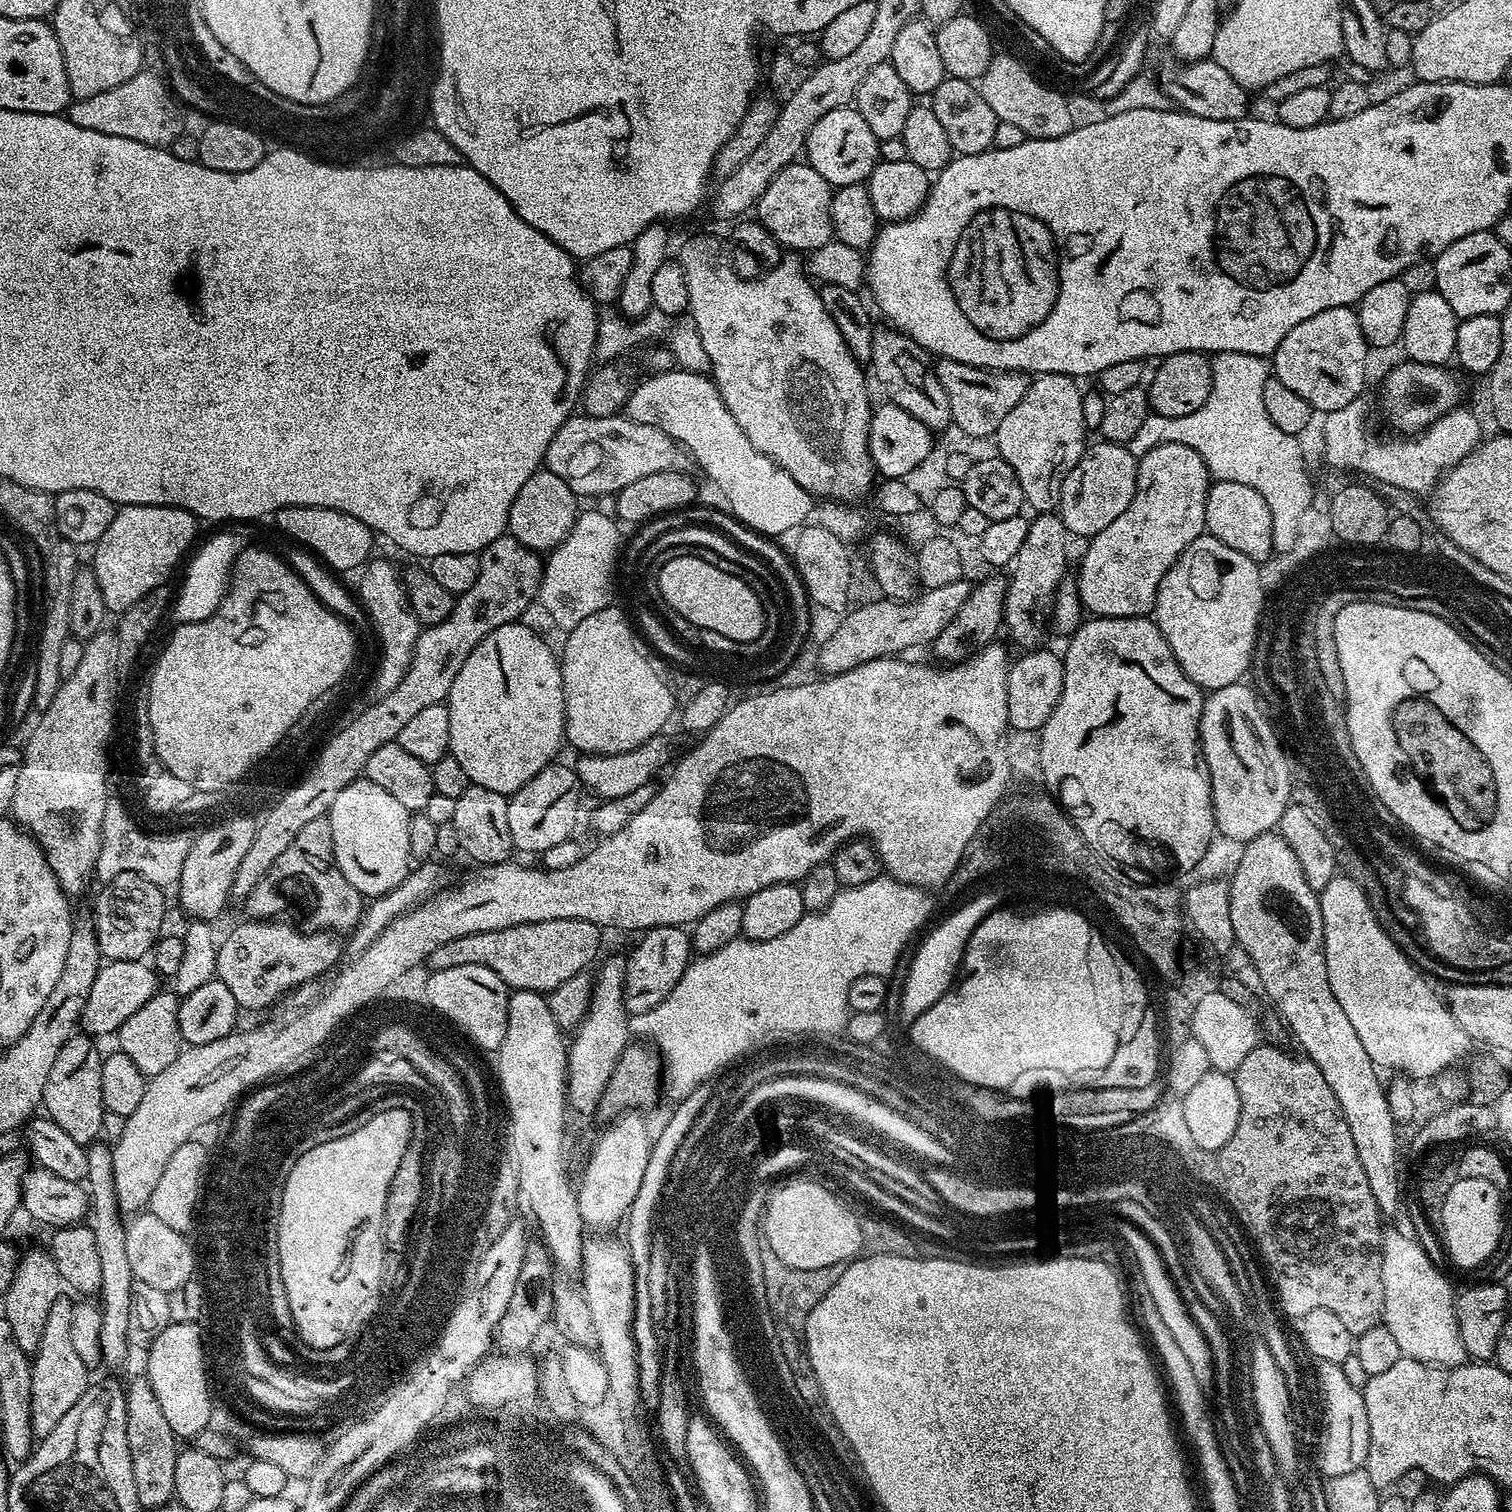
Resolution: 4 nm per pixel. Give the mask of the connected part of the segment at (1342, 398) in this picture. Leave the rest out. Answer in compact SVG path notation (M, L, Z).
M1331 308L1298 322L1271 357L1275 379L1290 386L1294 394L1306 398L1317 413L1325 414L1349 405L1362 396L1364 375L1368 372L1370 346L1364 340L1362 326L1356 317L1356 308Z

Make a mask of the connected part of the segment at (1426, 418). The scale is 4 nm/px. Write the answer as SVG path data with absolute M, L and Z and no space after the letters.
M1410 359L1403 363L1394 365L1384 380L1384 416L1397 428L1397 433L1422 433L1461 403L1460 384L1447 372L1447 367L1439 364L1423 364Z

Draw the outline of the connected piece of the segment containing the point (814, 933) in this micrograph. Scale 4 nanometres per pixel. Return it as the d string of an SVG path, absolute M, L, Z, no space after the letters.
M881 874L876 879L859 884L853 888L845 887L836 893L835 898L826 906L826 910L821 912L810 912L805 914L797 924L790 926L786 934L778 934L778 938L769 940L750 940L747 938L737 938L732 940L722 950L709 952L701 955L700 960L693 959L689 963L687 970L682 974L682 978L674 986L674 990L654 1010L635 1013L630 1020L630 1028L633 1033L636 1032L645 1041L653 1040L655 1051L662 1061L662 1092L665 1097L669 1096L672 1102L686 1098L694 1086L709 1083L719 1068L727 1066L731 1060L736 1060L751 1044L759 1042L763 1036L768 1036L771 1032L817 1032L820 1036L832 1036L835 1032L843 1033L847 1026L850 1009L848 1006L848 995L850 994L850 985L854 983L854 978L862 978L862 974L878 974L879 976L891 977L891 972L895 970L896 963L900 960L900 951L908 944L908 939L927 922L932 916L932 900L927 891L922 888L915 888L909 884L900 884L893 880L887 874Z

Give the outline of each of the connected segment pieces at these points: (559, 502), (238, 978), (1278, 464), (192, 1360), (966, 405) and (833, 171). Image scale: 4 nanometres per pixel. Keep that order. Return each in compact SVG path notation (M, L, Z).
M541 468L526 480L510 506L507 531L532 551L550 552L569 535L580 513L580 505L569 484L547 468Z
M249 919L247 923L238 925L225 940L223 937L216 950L216 979L221 980L230 989L230 994L234 994L241 1009L268 1008L275 1000L282 999L287 992L288 995L295 993L296 989L304 984L316 982L319 976L327 977L341 963L342 940L339 935L331 931L309 932L291 923L276 920Z
M1218 352L1211 357L1212 389L1210 398L1194 410L1194 414L1186 414L1182 418L1166 418L1150 414L1146 422L1134 434L1127 445L1137 458L1154 450L1159 444L1178 442L1182 446L1190 446L1202 458L1209 477L1213 481L1242 482L1242 486L1250 486L1266 498L1266 506L1272 511L1272 536L1275 541L1285 542L1296 540L1296 520L1302 519L1302 514L1312 502L1314 483L1304 469L1304 452L1300 449L1300 440L1290 434L1282 434L1278 426L1266 414L1266 405L1262 402L1262 389L1270 379L1270 364L1265 357L1254 354L1238 354L1237 352Z
M170 1326L162 1330L162 1334L158 1334L152 1347L147 1349L146 1356L146 1375L150 1386L154 1386L154 1398L158 1398L159 1404L162 1405L162 1415L165 1416L166 1422L170 1422L170 1430L174 1430L177 1438L199 1437L209 1427L208 1417L212 1412L208 1409L210 1401L204 1396L204 1380L200 1372L195 1332Z
M943 358L937 359L934 367L950 402L952 424L976 440L983 436L995 437L998 426L1002 426L1002 418L1022 402L1022 394L1026 394L1030 383L1027 372L992 372L989 368L971 368L962 362Z
M849 106L830 110L830 114L814 122L814 130L810 130L808 141L804 143L804 152L806 163L818 170L828 184L864 184L880 160L880 141L876 139L874 130L866 126L866 118L862 118L855 107Z

